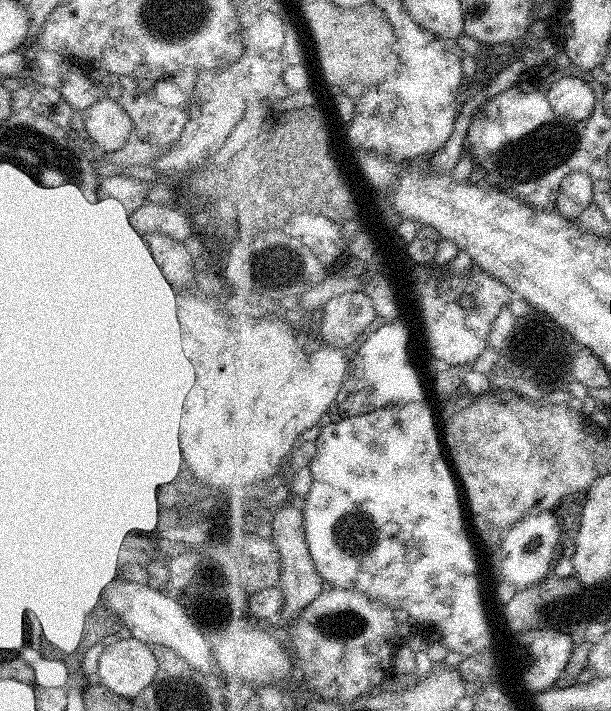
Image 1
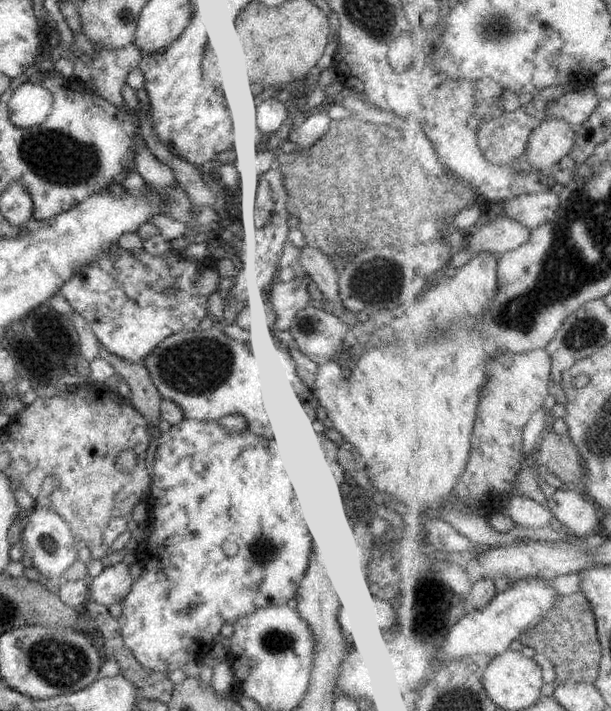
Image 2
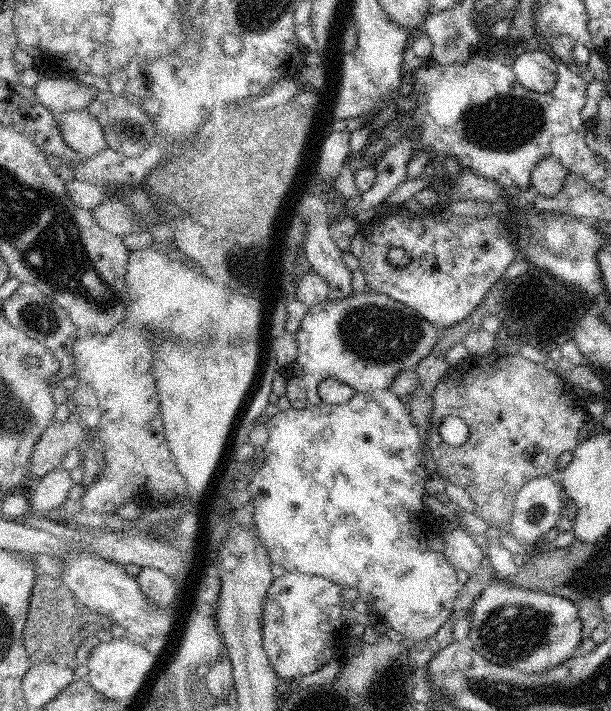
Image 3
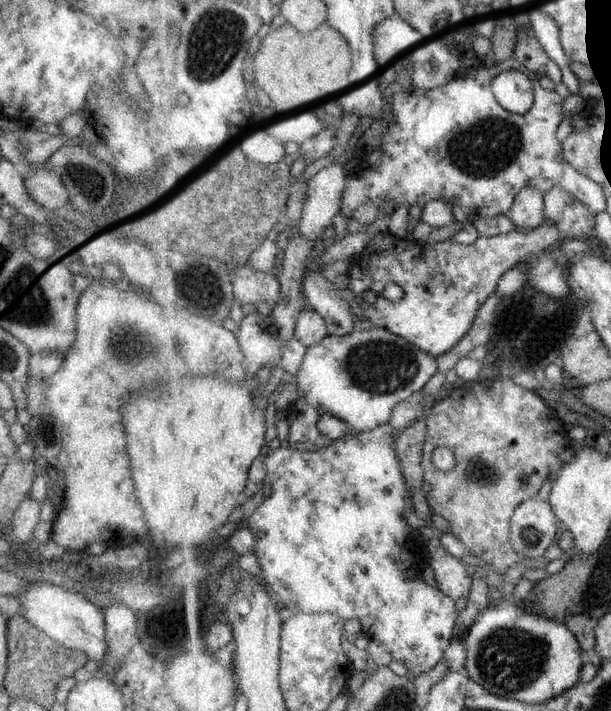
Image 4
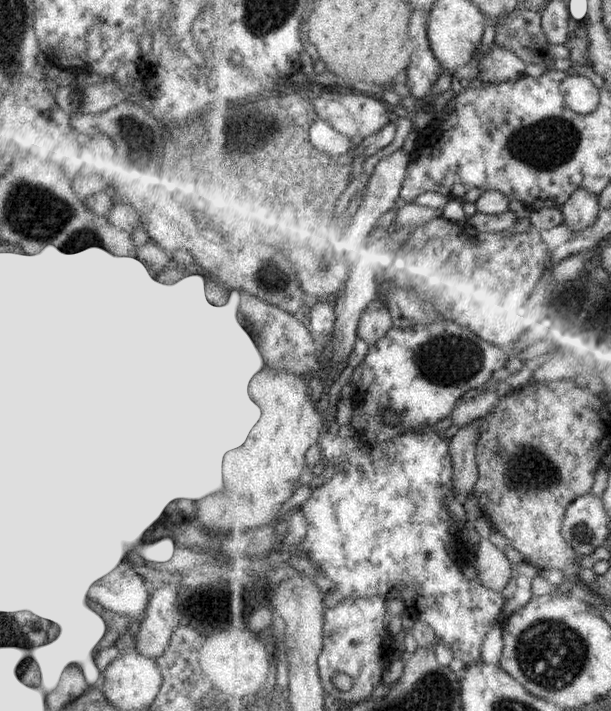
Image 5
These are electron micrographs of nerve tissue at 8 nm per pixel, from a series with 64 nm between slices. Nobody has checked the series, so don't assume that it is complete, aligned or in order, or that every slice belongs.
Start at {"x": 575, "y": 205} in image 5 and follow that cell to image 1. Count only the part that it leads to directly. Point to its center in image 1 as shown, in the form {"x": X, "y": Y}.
{"x": 577, "y": 194}

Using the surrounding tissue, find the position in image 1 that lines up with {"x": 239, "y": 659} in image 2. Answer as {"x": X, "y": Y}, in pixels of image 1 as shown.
{"x": 389, "y": 642}

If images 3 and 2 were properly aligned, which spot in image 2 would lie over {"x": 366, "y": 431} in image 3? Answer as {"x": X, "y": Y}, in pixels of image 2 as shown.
{"x": 205, "y": 462}

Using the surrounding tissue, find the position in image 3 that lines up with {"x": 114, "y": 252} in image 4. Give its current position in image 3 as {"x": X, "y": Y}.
{"x": 167, "y": 224}

